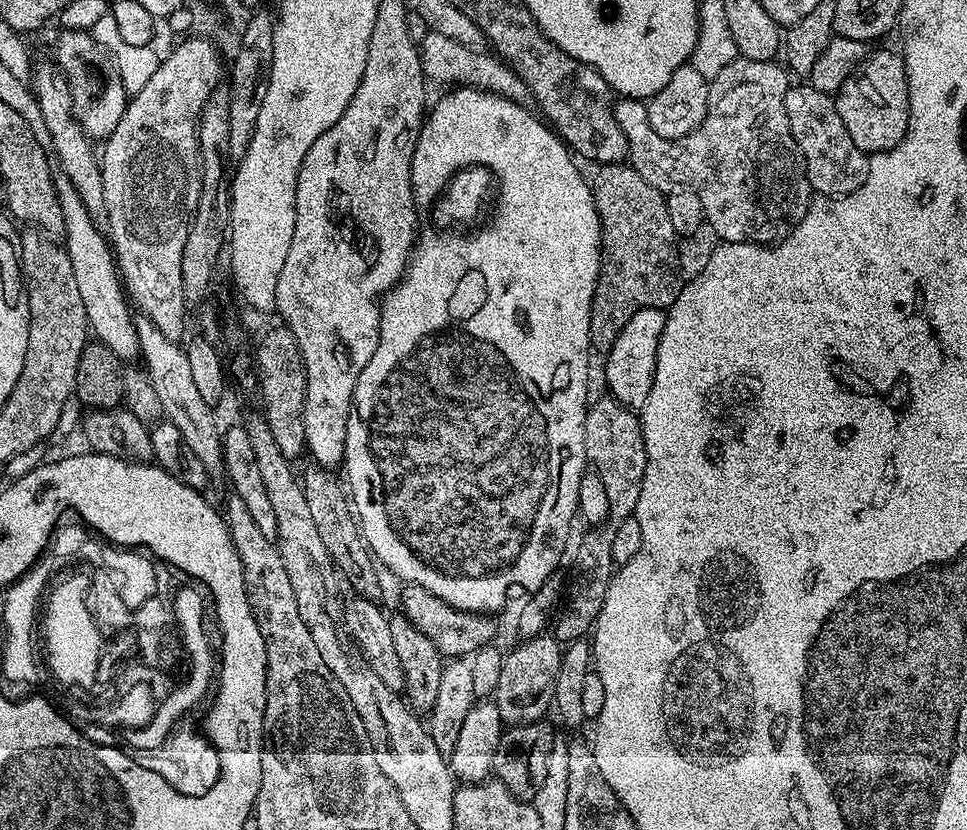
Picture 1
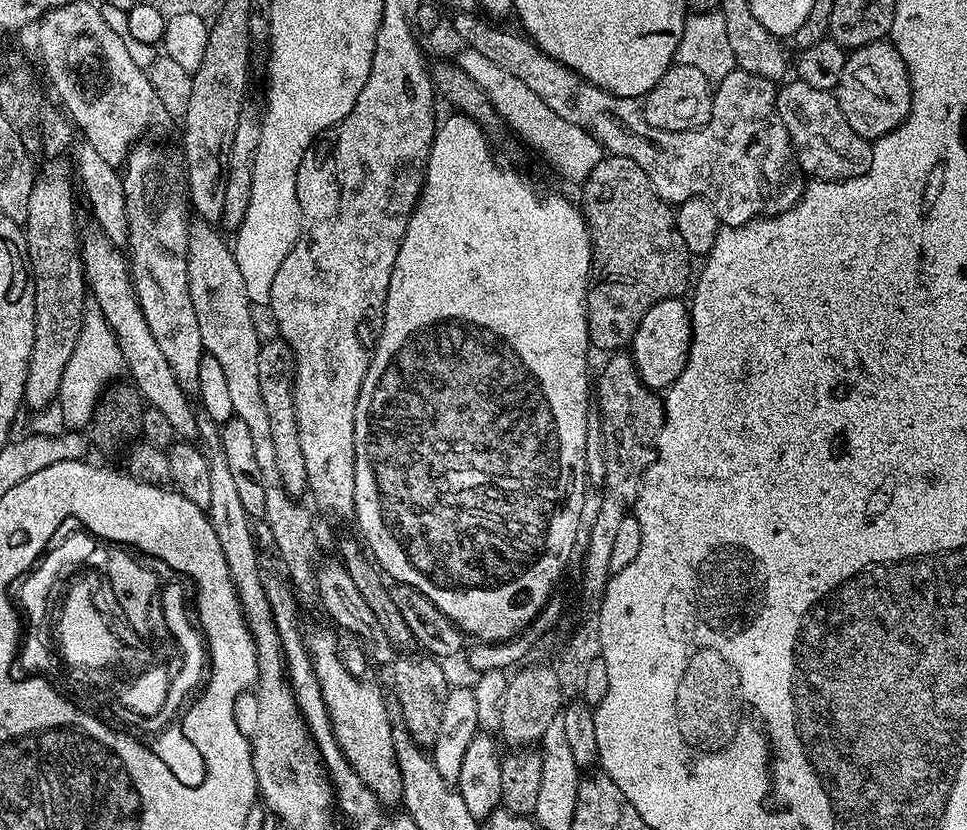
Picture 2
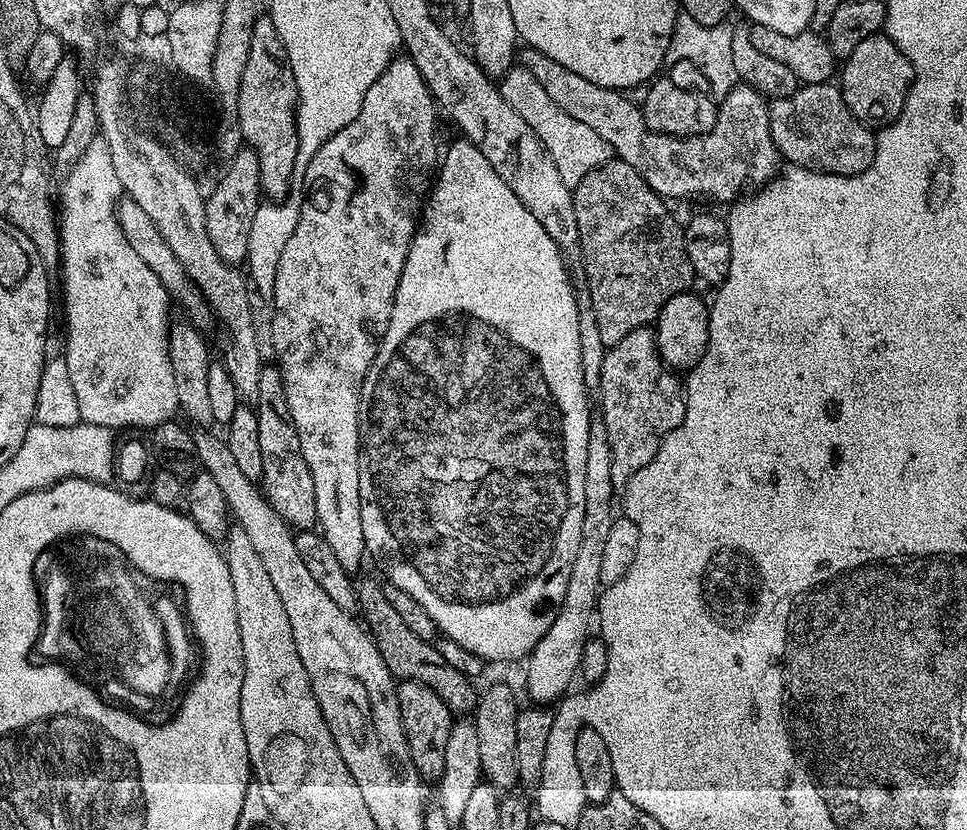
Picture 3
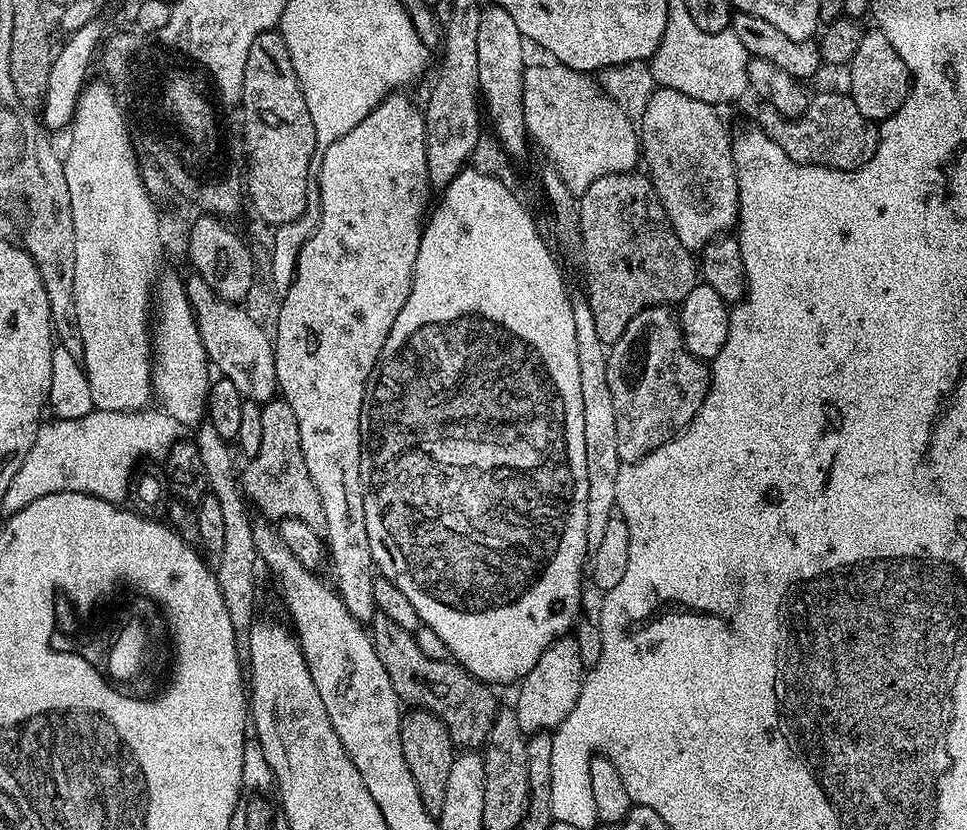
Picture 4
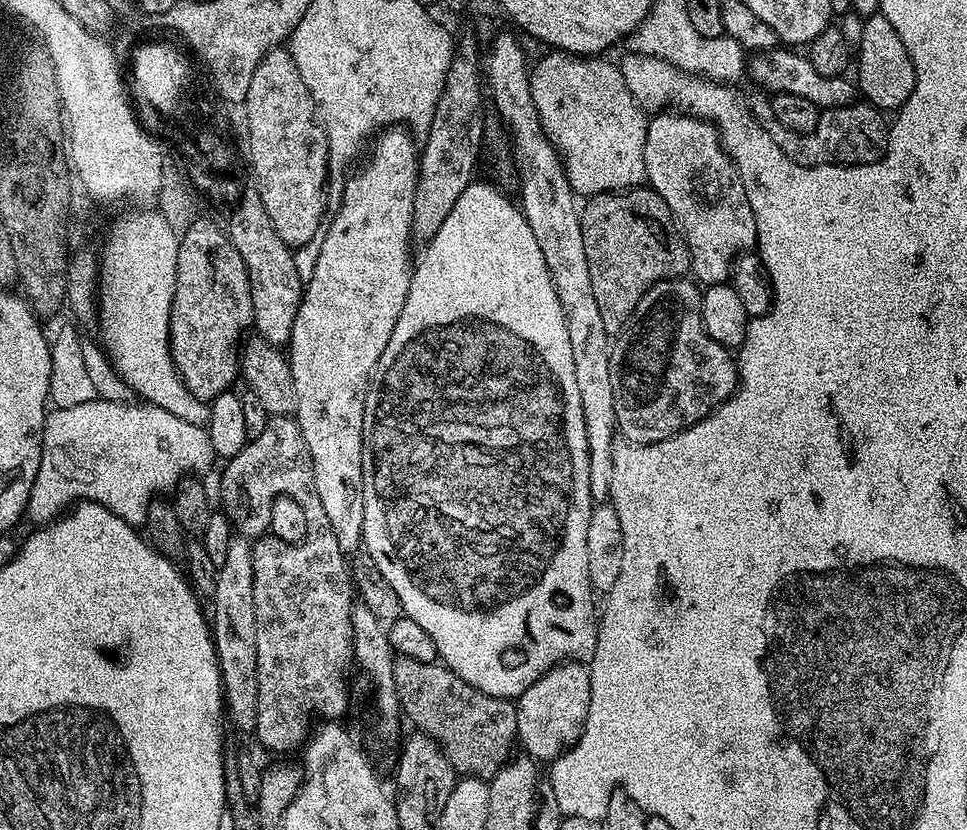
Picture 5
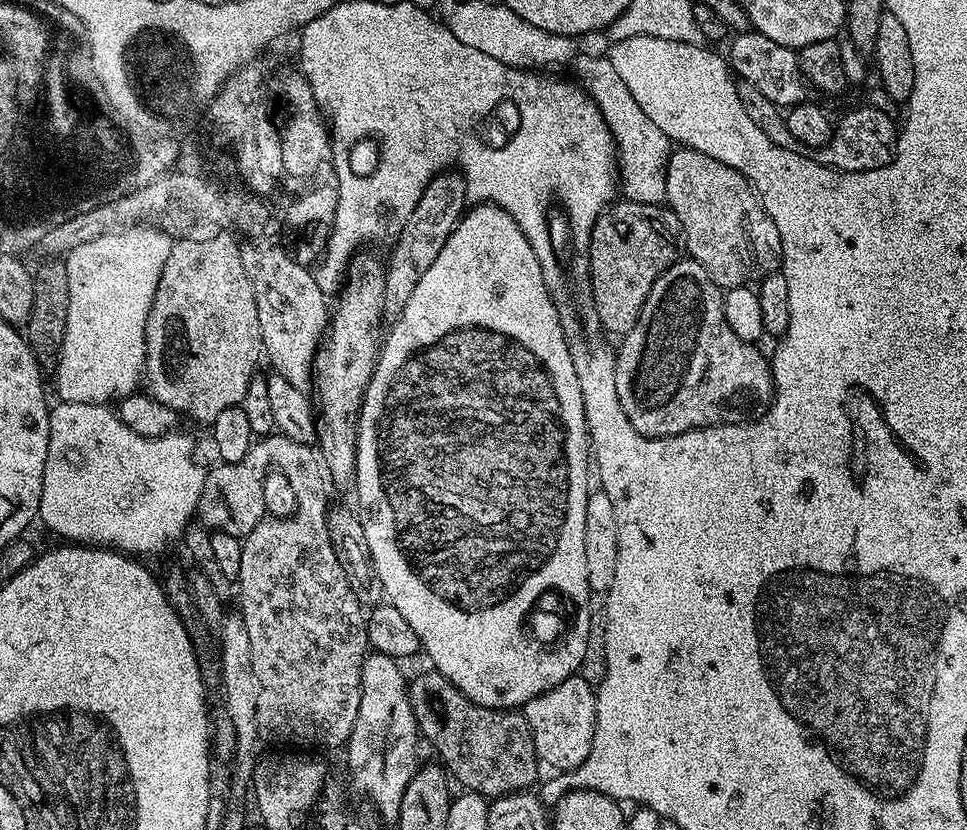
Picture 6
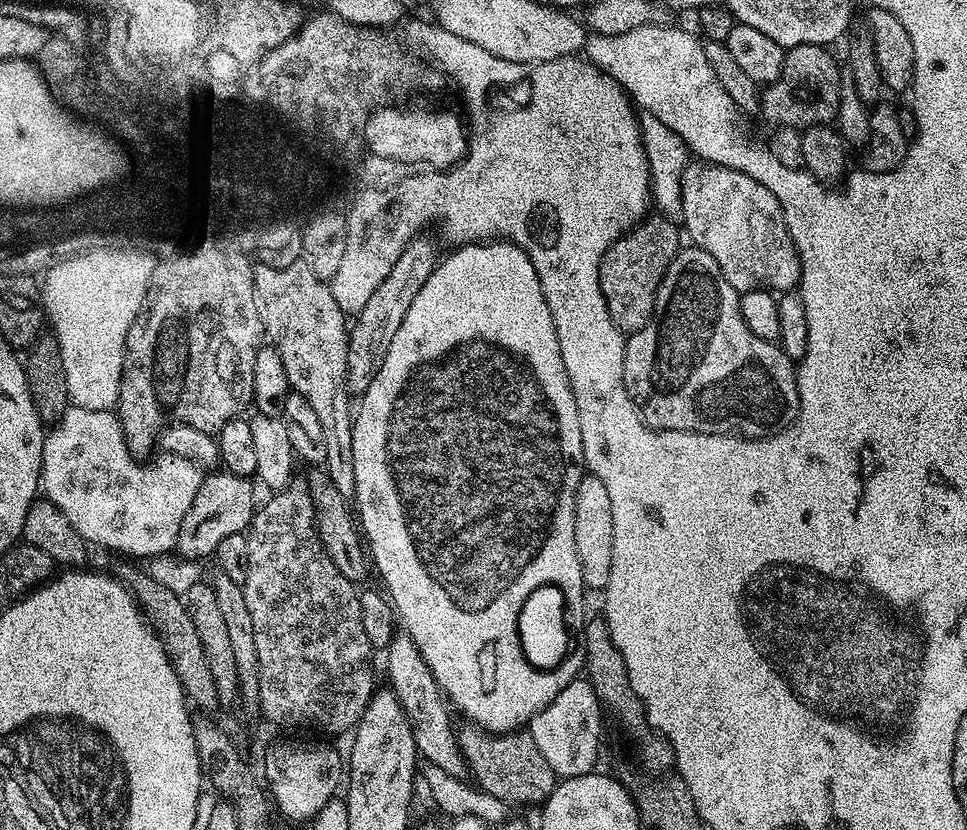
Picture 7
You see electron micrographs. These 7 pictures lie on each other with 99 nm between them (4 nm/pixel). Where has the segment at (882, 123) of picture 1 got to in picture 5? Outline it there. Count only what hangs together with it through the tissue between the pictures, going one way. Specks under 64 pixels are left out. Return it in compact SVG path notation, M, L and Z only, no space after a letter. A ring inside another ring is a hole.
M879 14L867 17L864 21L854 72L855 68L854 76L858 81L859 95L873 108L899 110L910 98L916 85L914 62L906 46L902 46L902 38L898 38L898 32L894 30L894 26L890 26L888 19Z

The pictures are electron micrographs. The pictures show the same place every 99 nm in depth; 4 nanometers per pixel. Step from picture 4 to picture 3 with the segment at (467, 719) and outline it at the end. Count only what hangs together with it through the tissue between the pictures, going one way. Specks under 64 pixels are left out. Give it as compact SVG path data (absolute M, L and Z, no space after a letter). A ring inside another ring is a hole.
M372 580L359 581L356 584L356 603L364 627L378 646L378 654L382 654L382 662L386 662L397 681L417 680L430 686L430 690L434 690L434 694L438 694L438 698L442 698L442 702L446 702L446 706L454 714L468 714L475 709L478 692L472 689L473 681L454 670L454 666L450 666L450 662L446 662L446 658L438 654L436 647L429 641L418 638L418 634L413 634L403 624L402 617L386 599L383 583L375 584Z

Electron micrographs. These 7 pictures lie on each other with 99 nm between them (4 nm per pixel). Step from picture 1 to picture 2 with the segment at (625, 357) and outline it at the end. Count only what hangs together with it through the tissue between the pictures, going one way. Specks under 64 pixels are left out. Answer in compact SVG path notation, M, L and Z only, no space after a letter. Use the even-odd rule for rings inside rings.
M683 299L663 300L650 306L630 341L630 355L642 383L653 390L666 390L671 386L686 366L691 341L692 313Z

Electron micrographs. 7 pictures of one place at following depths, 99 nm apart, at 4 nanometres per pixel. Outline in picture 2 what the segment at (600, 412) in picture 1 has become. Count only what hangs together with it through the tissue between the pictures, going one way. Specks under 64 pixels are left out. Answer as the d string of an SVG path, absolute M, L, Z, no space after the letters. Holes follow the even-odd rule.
M612 354L605 360L608 361L600 377L594 380L594 403L600 408L605 435L606 478L603 488L620 488L620 516L626 518L630 514L624 508L631 513L637 507L644 473L656 458L656 436L664 425L664 402L653 389L642 383L631 355Z

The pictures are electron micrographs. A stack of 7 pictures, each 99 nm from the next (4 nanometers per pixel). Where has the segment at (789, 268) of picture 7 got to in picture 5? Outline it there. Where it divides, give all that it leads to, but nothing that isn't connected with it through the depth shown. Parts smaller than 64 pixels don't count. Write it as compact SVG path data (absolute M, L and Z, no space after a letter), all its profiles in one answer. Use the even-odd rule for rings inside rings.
M660 110L656 114L656 117L653 115L649 119L646 130L644 156L647 183L672 211L673 221L678 225L684 243L688 245L692 259L691 275L704 286L725 283L729 279L730 265L734 258L747 253L756 243L758 230L750 210L752 201L746 198L746 190L735 163L720 145L720 136L714 125L697 116L685 116L683 112L675 110Z

